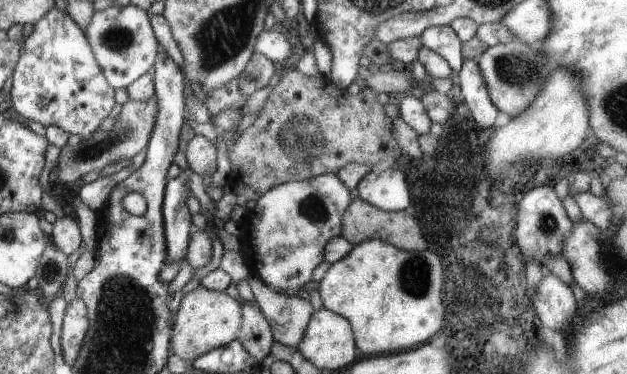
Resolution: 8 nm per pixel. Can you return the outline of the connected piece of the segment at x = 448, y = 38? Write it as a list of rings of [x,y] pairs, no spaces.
[[[449,25],[425,29],[419,36],[424,46],[439,53],[451,65],[455,77],[464,60],[458,34]]]

